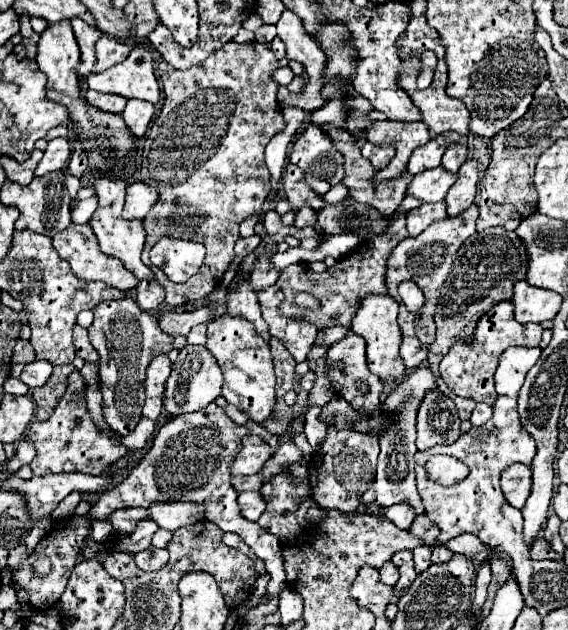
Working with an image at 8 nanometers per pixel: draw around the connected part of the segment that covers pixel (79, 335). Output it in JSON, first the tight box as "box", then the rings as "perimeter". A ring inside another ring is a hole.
{"box":[74,324,98,364],"perimeter":[[[76,324],[76,328],[74,328],[74,348],[76,348],[76,354],[78,354],[80,358],[84,358],[86,362],[98,364],[98,354],[96,354],[96,350],[92,348],[92,344],[90,344],[90,340],[88,340],[88,330],[80,328],[78,324]]]}

